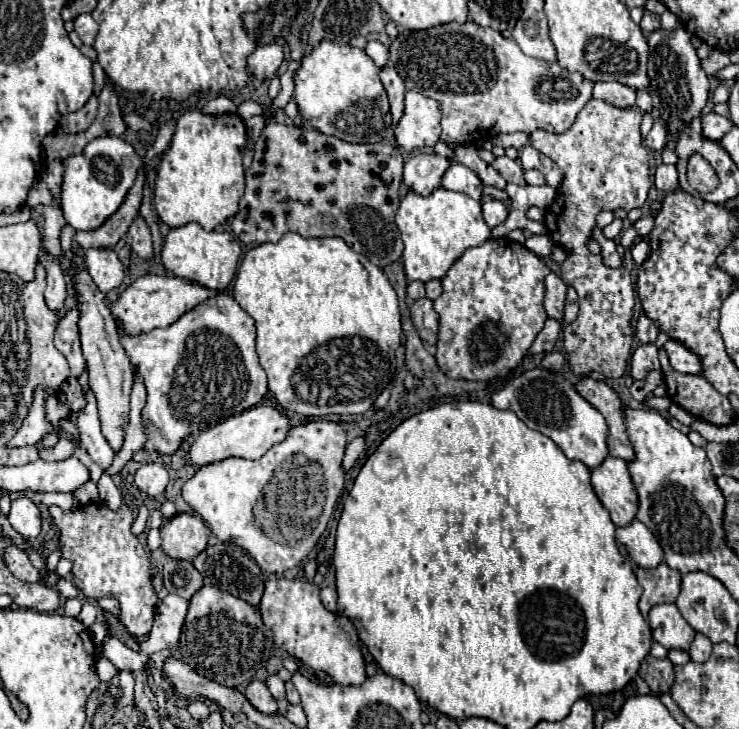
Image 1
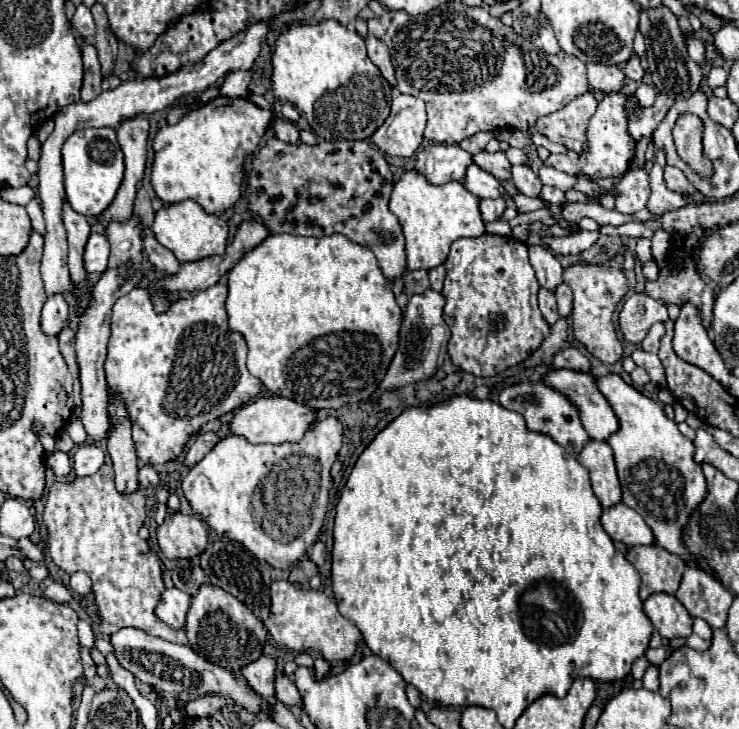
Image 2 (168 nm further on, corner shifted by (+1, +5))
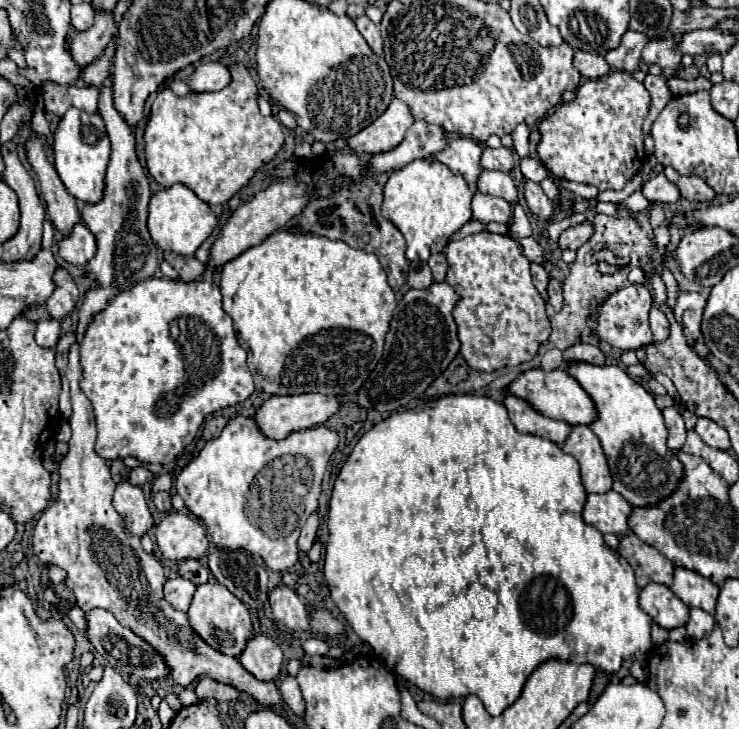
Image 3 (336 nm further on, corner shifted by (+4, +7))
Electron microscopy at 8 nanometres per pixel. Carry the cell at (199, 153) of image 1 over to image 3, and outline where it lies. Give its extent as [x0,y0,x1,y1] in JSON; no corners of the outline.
[145,63,283,205]

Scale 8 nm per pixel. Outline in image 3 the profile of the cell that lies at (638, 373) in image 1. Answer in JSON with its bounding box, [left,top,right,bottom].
[649,303,669,343]

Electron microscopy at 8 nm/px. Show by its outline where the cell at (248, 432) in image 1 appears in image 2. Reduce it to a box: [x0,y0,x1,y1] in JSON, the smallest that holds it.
[230,397,314,445]

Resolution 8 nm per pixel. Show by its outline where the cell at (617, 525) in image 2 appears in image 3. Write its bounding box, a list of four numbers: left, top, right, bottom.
[581,489,631,535]

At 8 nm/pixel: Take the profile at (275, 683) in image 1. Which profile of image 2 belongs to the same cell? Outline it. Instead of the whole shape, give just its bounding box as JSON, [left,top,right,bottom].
[276,675,300,705]

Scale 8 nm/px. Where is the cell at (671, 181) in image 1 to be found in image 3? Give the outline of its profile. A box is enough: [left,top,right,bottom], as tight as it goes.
[663,167,717,203]

